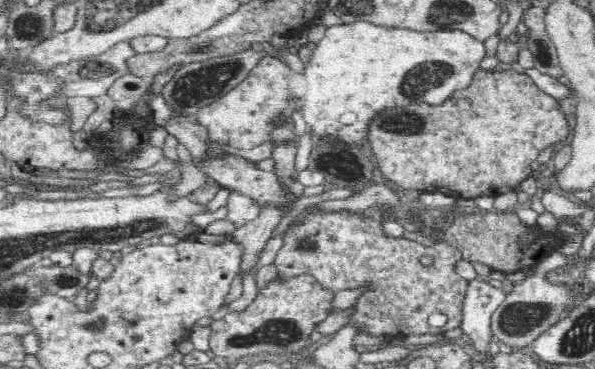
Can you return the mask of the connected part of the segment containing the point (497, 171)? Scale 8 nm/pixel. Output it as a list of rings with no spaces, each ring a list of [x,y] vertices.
[[[479,64],[471,76],[469,83],[461,89],[456,89],[450,96],[447,96],[440,102],[426,102],[415,98],[415,101],[409,101],[408,103],[395,103],[391,107],[383,107],[379,109],[365,125],[364,141],[371,150],[373,161],[375,165],[379,167],[381,175],[386,179],[393,181],[395,185],[399,185],[400,189],[417,189],[421,193],[433,193],[439,191],[439,193],[445,193],[445,195],[452,195],[457,199],[469,199],[478,198],[482,195],[494,196],[505,192],[513,191],[515,187],[525,177],[529,176],[532,172],[531,162],[535,161],[541,150],[549,145],[558,146],[561,141],[565,141],[569,138],[570,129],[568,122],[565,119],[563,112],[556,107],[557,101],[552,99],[552,96],[544,92],[544,89],[539,89],[535,82],[528,76],[527,73],[518,73],[516,70],[503,69],[500,64],[495,67],[481,67]]]

